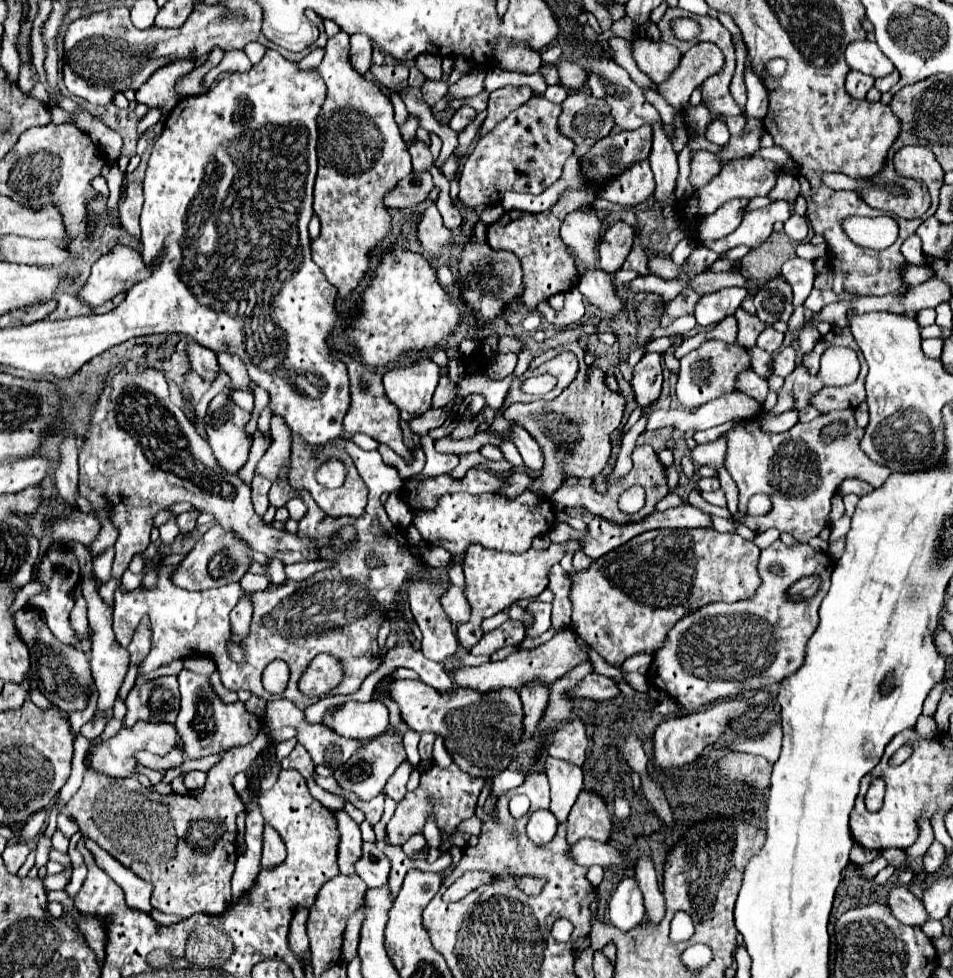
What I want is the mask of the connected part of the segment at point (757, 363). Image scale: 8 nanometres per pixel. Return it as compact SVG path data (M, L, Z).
M751 346L745 348L751 354L751 366L753 370L757 370L759 374L763 374L763 378L767 378L767 362L769 362L769 352L761 350L759 346Z

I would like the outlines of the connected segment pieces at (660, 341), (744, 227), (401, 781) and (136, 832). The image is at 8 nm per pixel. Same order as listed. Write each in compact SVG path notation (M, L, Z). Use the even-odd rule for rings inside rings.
M659 337L647 345L645 354L649 352L664 353L672 343L673 341L670 337Z
M775 202L767 208L747 212L743 222L727 236L713 240L713 242L703 242L713 252L725 252L735 248L737 244L747 244L747 246L761 246L773 232L773 224L777 220L785 222L789 218L789 204L787 202Z
M403 762L397 772L393 772L393 776L387 780L385 784L385 794L391 796L393 800L401 800L405 796L405 784L409 780L409 774L411 774L411 764L409 762Z
M259 734L249 746L241 746L241 748L237 748L237 750L227 750L225 754L221 754L221 762L215 766L215 768L211 768L211 776L207 776L207 790L203 790L201 794L157 794L153 788L143 788L139 782L137 782L137 778L109 778L109 776L105 776L105 774L95 774L95 772L91 772L91 770L87 770L85 774L83 774L83 784L81 784L81 788L75 792L75 796L67 802L67 812L73 816L73 818L77 818L77 824L79 824L79 828L85 828L85 834L91 838L91 840L95 840L101 848L105 848L115 860L119 860L123 866L127 866L129 870L133 870L139 878L143 878L143 880L147 880L147 882L151 882L153 884L153 892L151 892L151 906L155 908L155 910L159 910L159 912L163 912L163 914L175 914L175 916L181 916L181 918L189 918L189 916L193 916L193 914L197 914L197 912L203 912L203 914L221 914L221 912L225 912L225 908L231 904L231 874L233 874L233 870L235 870L235 862L237 862L237 852L235 852L235 838L237 838L237 824L235 824L235 820L237 820L237 814L239 812L243 812L245 810L245 804L243 804L243 800L239 798L239 794L233 790L233 784L231 784L231 780L233 780L233 776L235 774L239 774L239 772L243 772L243 770L247 770L249 766L251 766L251 762L257 758L257 754L259 752L263 752L265 748L269 746L269 736L265 736L265 734Z

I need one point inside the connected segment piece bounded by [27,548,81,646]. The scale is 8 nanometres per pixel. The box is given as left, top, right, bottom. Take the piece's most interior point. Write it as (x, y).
(58, 571)

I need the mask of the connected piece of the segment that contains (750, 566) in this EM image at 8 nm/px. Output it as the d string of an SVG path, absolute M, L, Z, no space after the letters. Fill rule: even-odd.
M713 528L695 530L649 530L613 552L593 560L591 568L573 574L571 602L573 618L571 628L593 648L607 663L621 669L622 663L639 652L655 654L665 640L667 630L685 614L699 610L711 602L737 602L749 598L759 586L757 574L759 550L753 542L743 540L739 534L721 534Z

